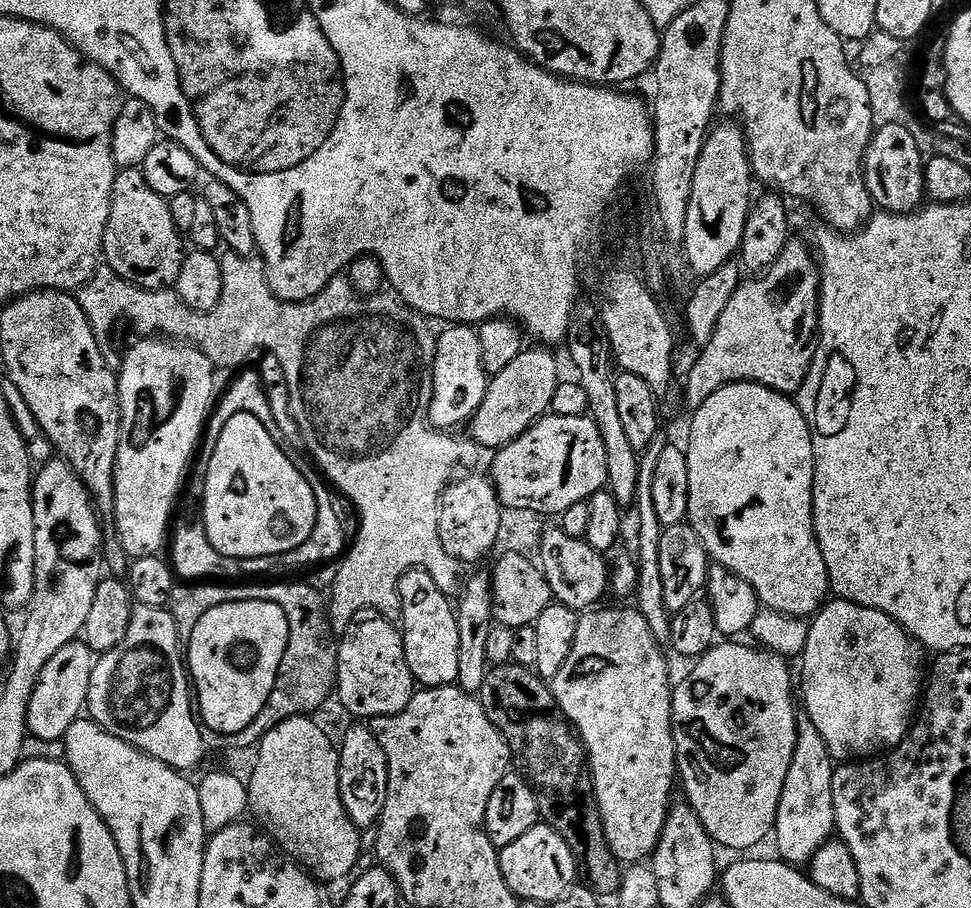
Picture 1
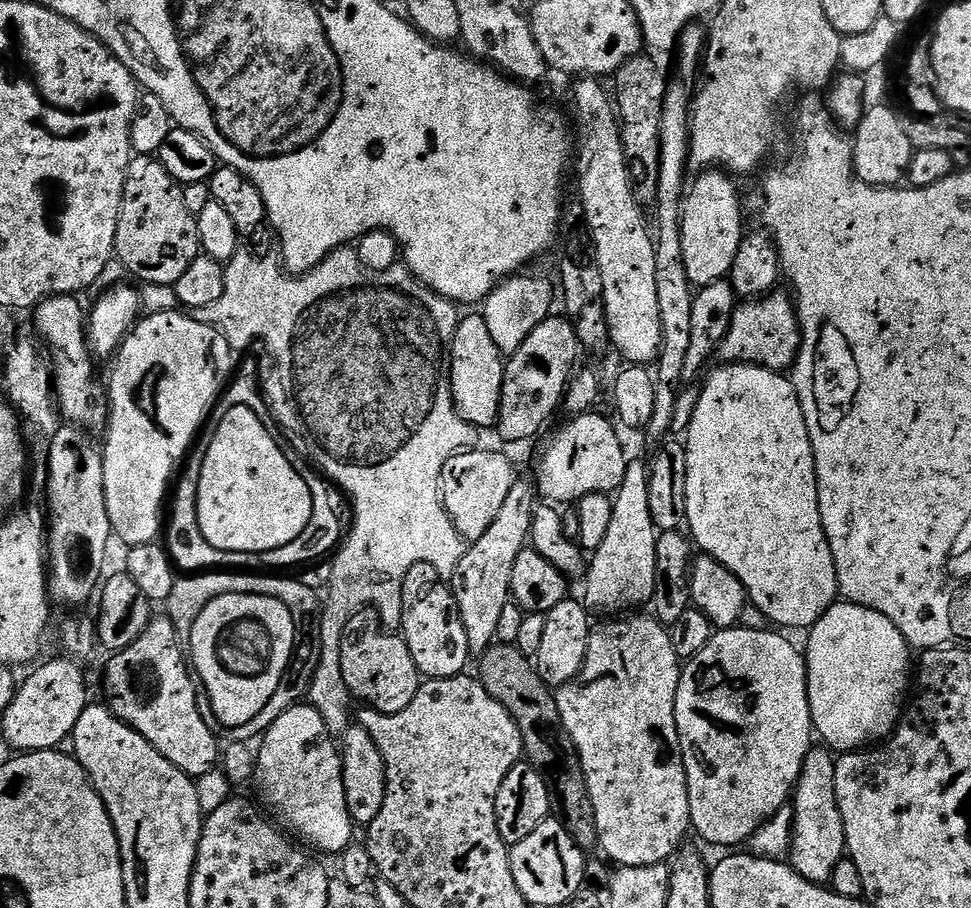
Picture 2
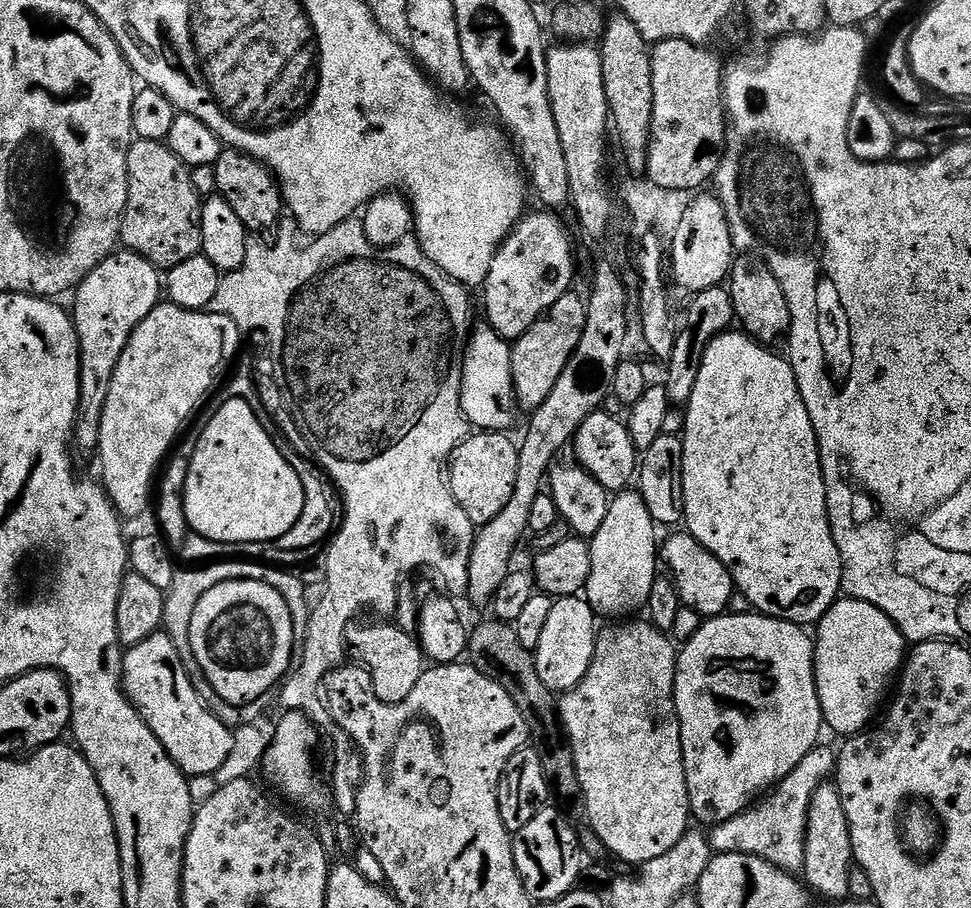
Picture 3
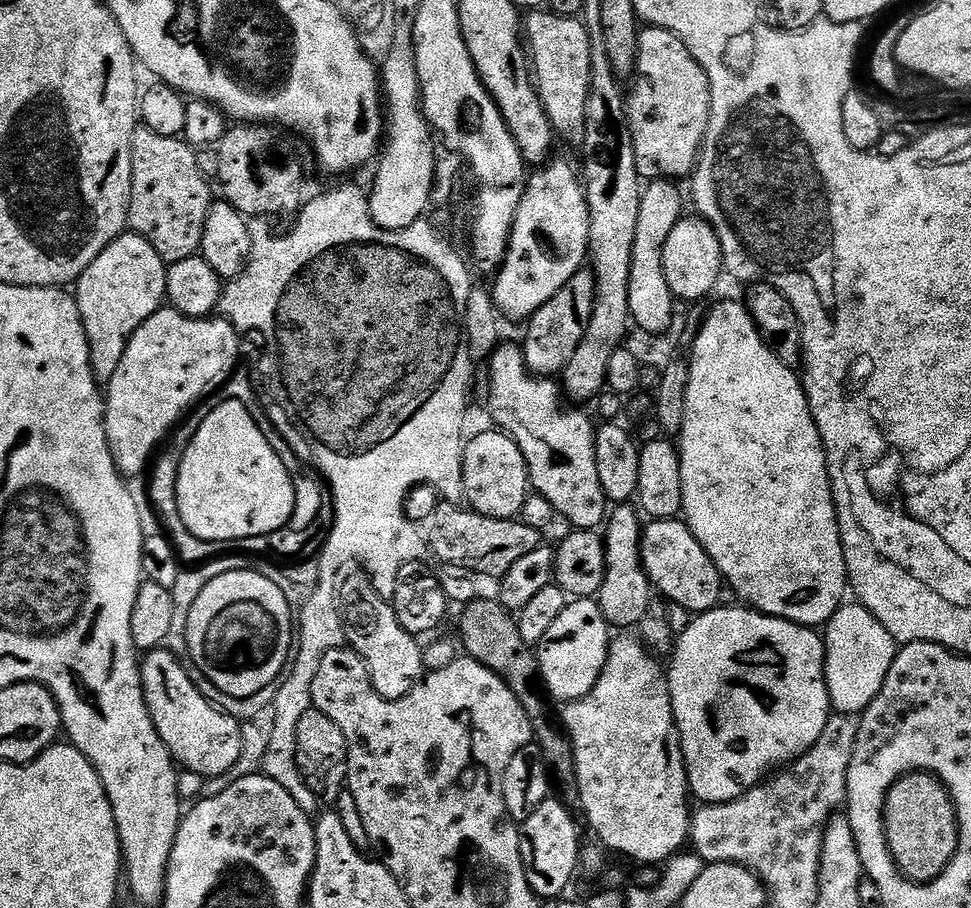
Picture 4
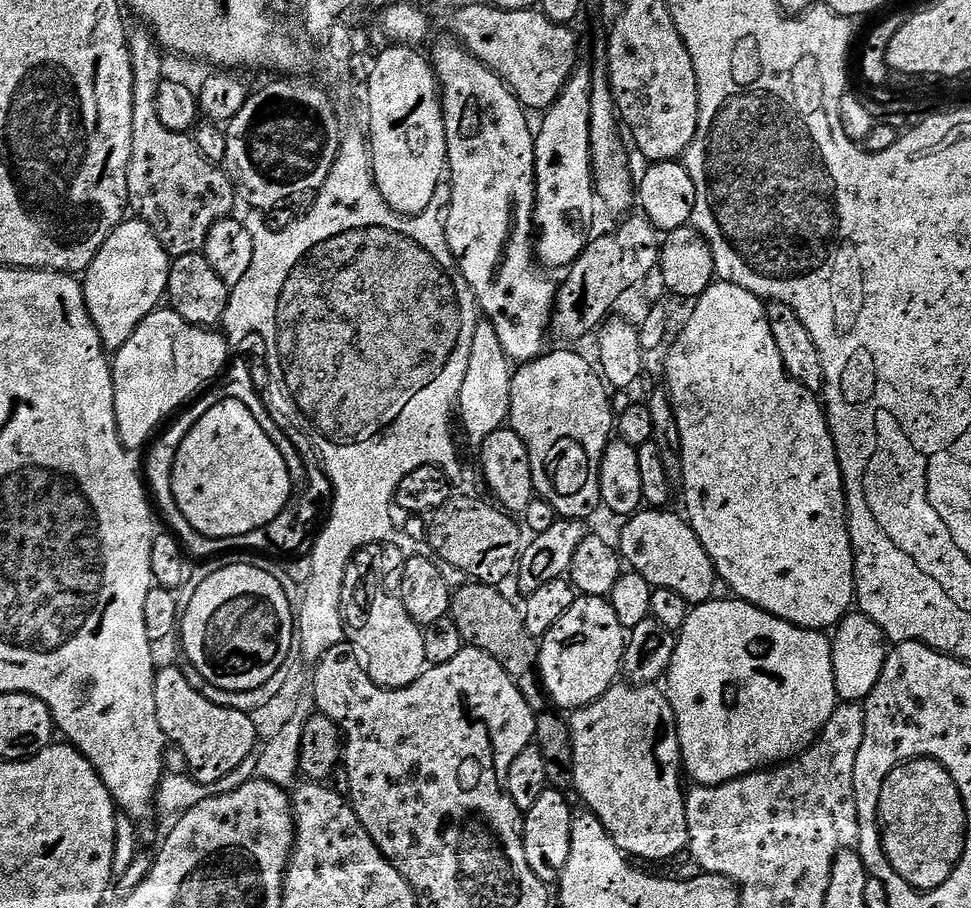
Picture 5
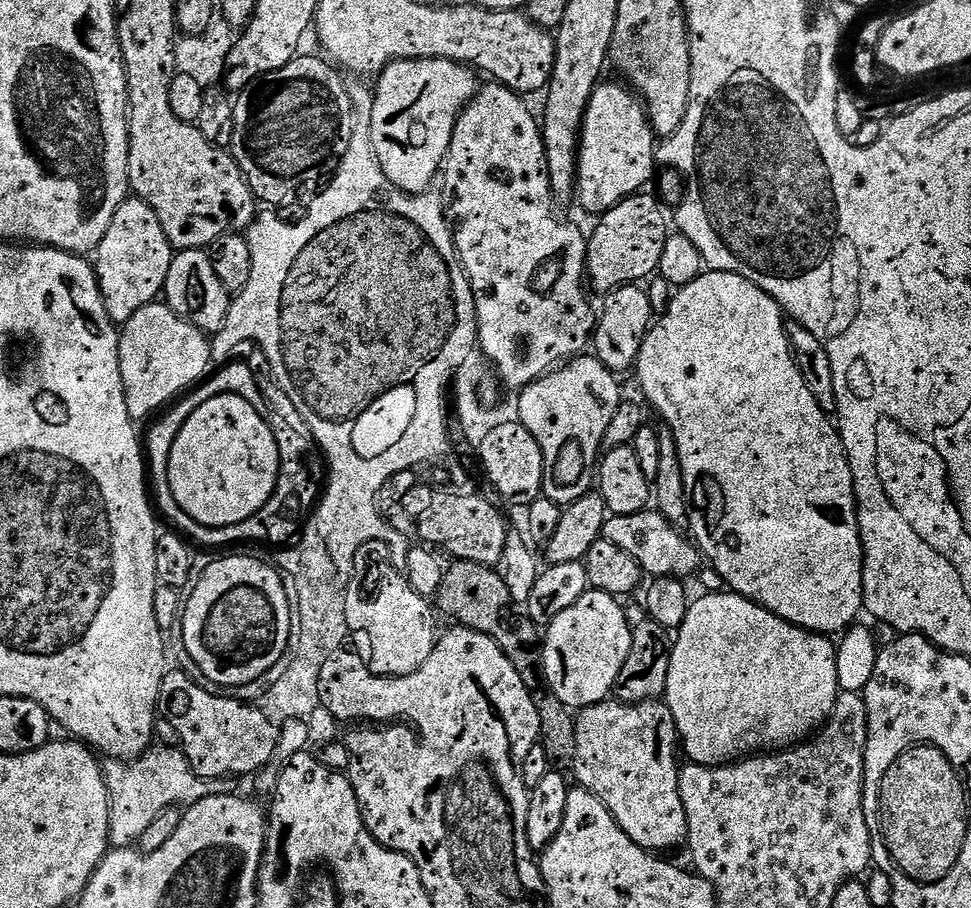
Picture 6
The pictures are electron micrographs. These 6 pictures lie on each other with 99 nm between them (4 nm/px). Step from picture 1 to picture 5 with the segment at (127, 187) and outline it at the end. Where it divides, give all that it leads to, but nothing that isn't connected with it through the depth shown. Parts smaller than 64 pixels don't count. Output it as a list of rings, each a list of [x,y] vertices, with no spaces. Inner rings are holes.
[[[140,26],[137,32],[129,31],[128,53],[132,59],[132,149],[128,163],[128,203],[131,211],[139,219],[154,230],[158,242],[168,252],[169,257],[195,256],[203,253],[206,234],[210,234],[210,226],[216,220],[222,220],[233,215],[232,207],[238,204],[236,191],[223,167],[211,164],[198,150],[191,135],[174,130],[166,130],[158,119],[156,95],[161,80],[165,79],[162,49],[156,43],[155,36],[147,27]]]

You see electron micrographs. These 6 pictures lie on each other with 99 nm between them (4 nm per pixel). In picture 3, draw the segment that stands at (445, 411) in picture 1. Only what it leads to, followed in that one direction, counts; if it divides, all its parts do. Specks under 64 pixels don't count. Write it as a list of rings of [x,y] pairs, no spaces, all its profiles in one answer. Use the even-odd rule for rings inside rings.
[[[484,322],[471,329],[466,341],[460,405],[464,411],[464,419],[473,429],[482,432],[507,433],[507,428],[516,420],[518,405],[512,385],[512,350],[509,341],[503,340]]]

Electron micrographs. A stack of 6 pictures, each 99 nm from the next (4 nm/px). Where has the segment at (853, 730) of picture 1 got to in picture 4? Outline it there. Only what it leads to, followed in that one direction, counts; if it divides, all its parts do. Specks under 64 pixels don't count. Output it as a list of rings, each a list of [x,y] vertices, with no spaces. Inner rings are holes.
[[[848,602],[841,606],[828,619],[823,638],[824,677],[833,709],[840,714],[863,714],[870,702],[878,698],[882,682],[886,682],[886,674],[890,674],[890,666],[898,651],[895,638],[859,602]]]

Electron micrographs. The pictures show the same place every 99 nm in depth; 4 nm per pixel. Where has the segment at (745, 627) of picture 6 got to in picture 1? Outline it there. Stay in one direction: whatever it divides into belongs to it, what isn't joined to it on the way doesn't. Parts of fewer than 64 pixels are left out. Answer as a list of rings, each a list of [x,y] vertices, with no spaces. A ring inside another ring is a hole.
[[[720,642],[717,643],[715,648],[711,648],[710,651],[705,656],[699,657],[695,661],[696,664],[692,668],[692,673],[689,674],[688,677],[685,678],[684,681],[677,683],[675,685],[673,694],[672,694],[672,737],[674,738],[674,742],[676,743],[676,758],[678,761],[678,776],[679,779],[682,781],[682,784],[685,784],[688,787],[688,796],[690,799],[693,800],[691,803],[695,805],[697,809],[701,813],[708,812],[708,816],[705,815],[703,817],[704,825],[707,826],[709,834],[711,834],[713,841],[721,849],[724,848],[756,848],[759,846],[760,843],[763,842],[764,839],[771,837],[773,835],[775,826],[776,826],[776,811],[778,810],[778,802],[782,798],[782,786],[786,786],[786,774],[790,774],[790,766],[794,762],[794,754],[796,753],[796,749],[798,747],[798,741],[796,741],[796,708],[798,712],[798,704],[792,701],[792,672],[788,669],[788,664],[783,655],[777,654],[773,651],[767,651],[760,646],[751,646],[752,648],[747,648],[746,645],[740,644],[744,642]]]

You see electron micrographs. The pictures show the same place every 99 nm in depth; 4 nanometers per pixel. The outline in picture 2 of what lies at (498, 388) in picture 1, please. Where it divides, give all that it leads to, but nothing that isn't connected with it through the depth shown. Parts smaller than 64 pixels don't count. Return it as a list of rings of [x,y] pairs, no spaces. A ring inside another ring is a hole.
[[[553,314],[522,342],[517,352],[507,357],[500,394],[498,429],[504,440],[528,440],[544,428],[555,408],[561,407],[564,394],[577,367],[576,355],[582,347],[576,337],[572,321],[560,314]]]

